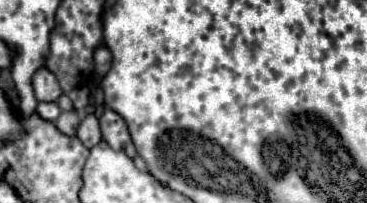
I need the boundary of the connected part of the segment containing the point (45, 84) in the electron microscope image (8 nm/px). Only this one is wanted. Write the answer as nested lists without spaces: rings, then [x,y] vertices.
[[[45,67],[39,69],[33,77],[33,91],[35,91],[35,97],[37,101],[57,101],[63,91],[59,89],[59,83],[55,81],[55,75],[51,71],[47,71]]]

